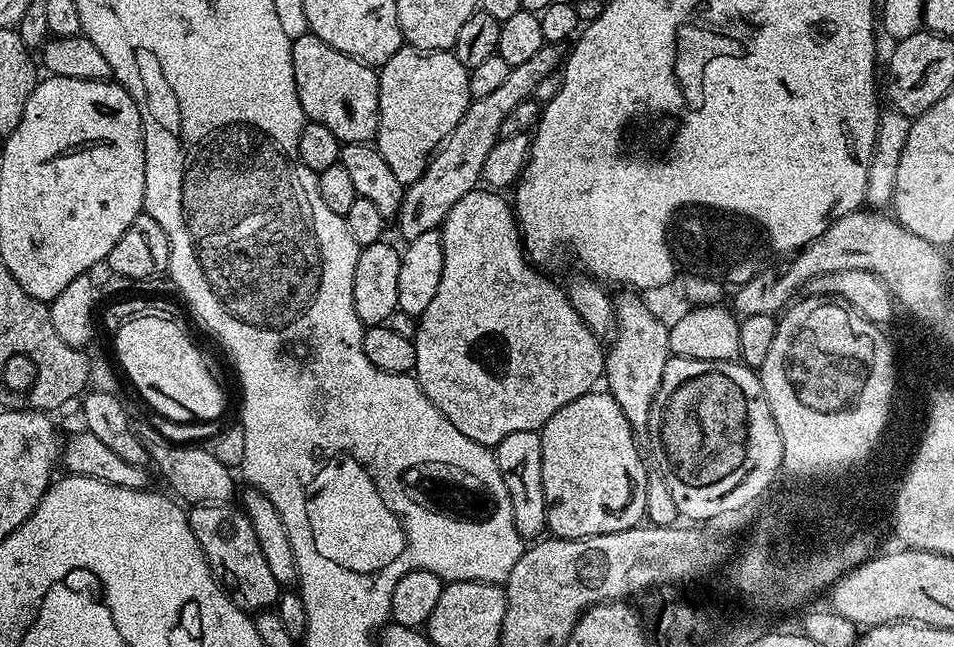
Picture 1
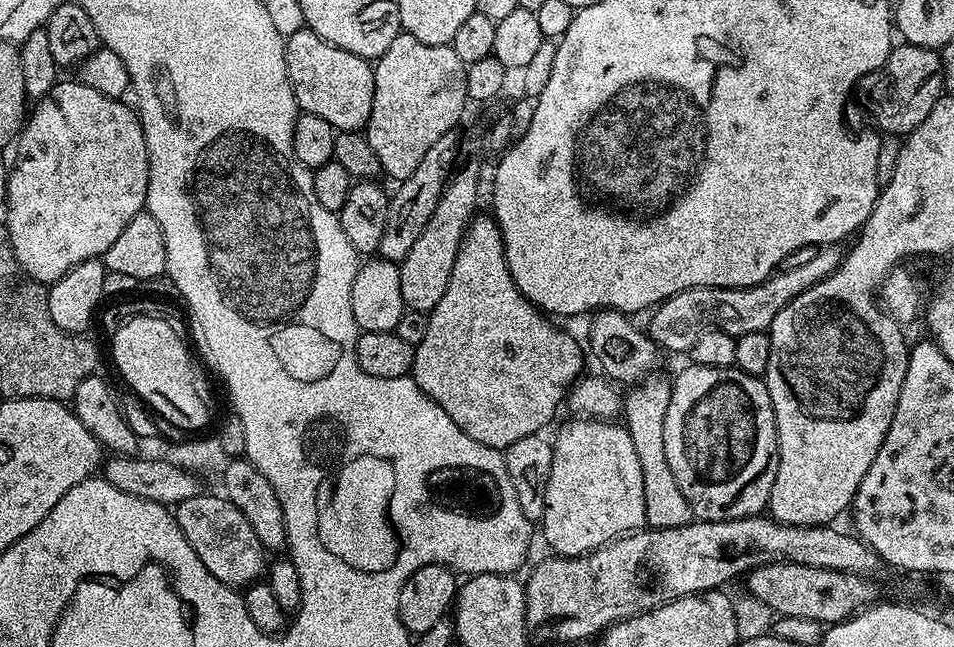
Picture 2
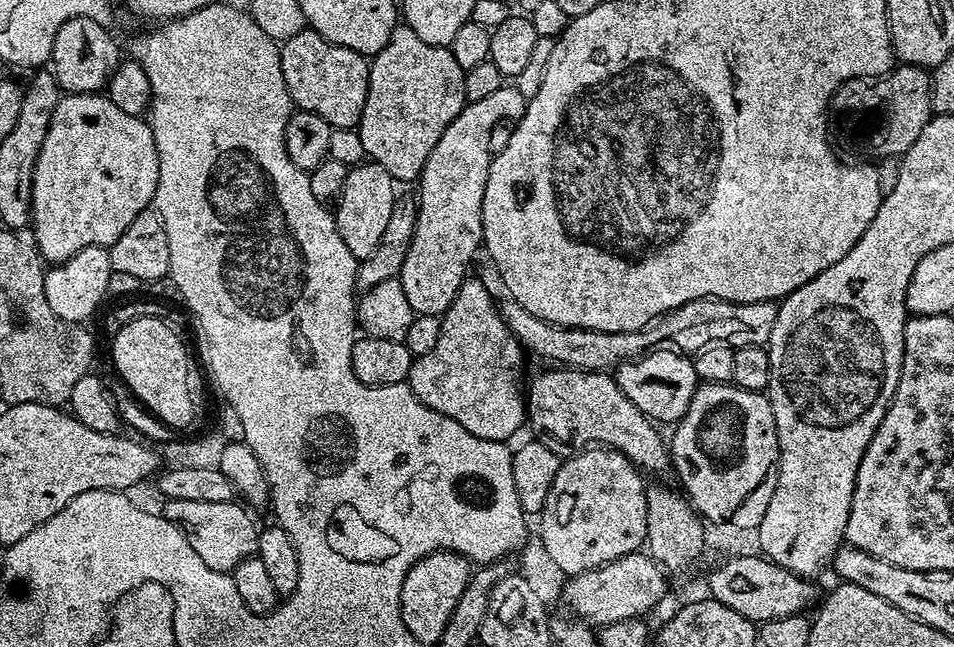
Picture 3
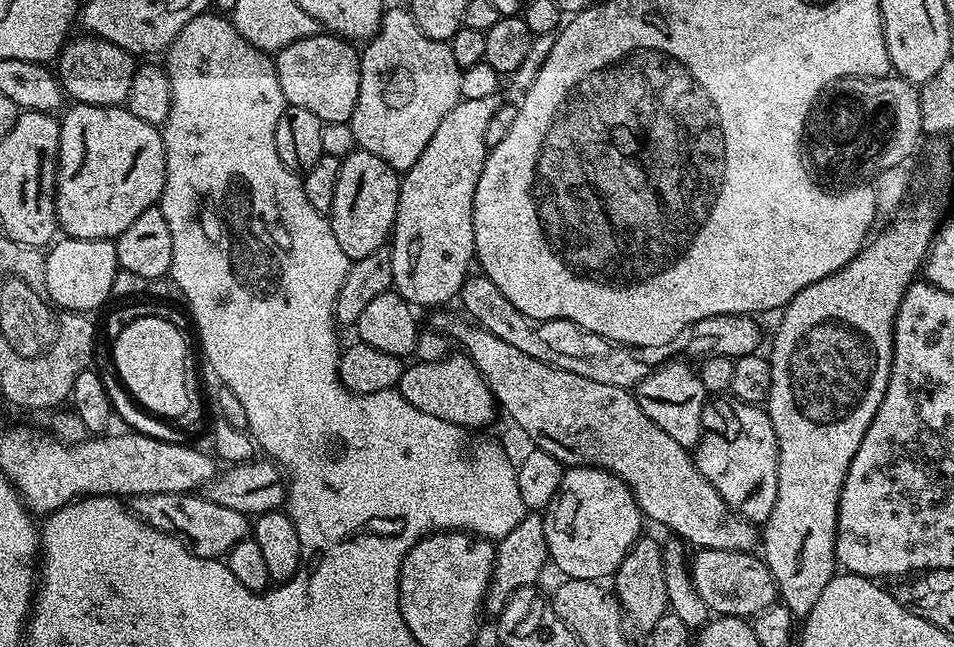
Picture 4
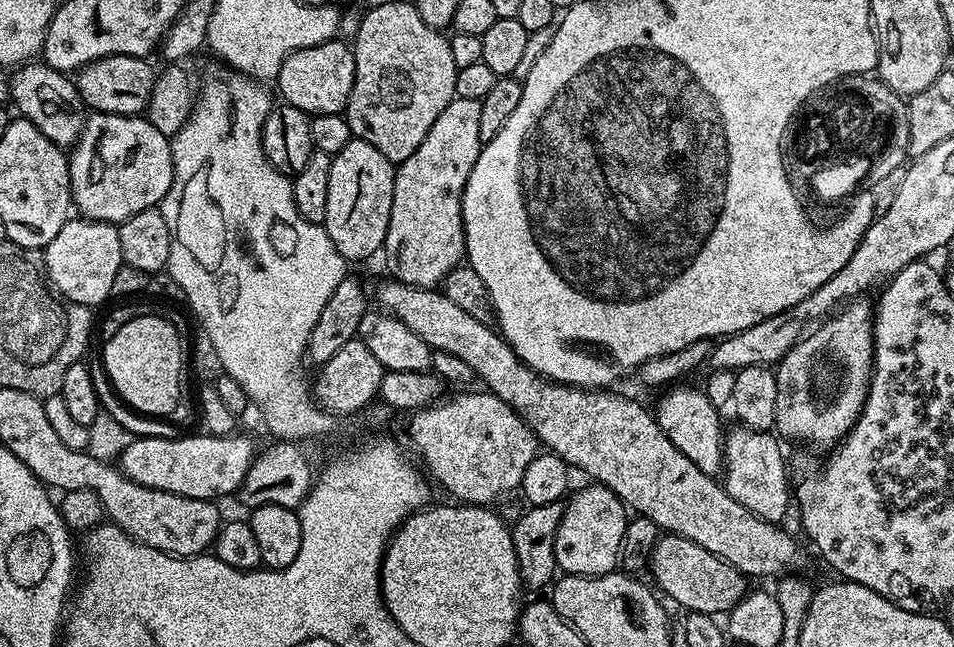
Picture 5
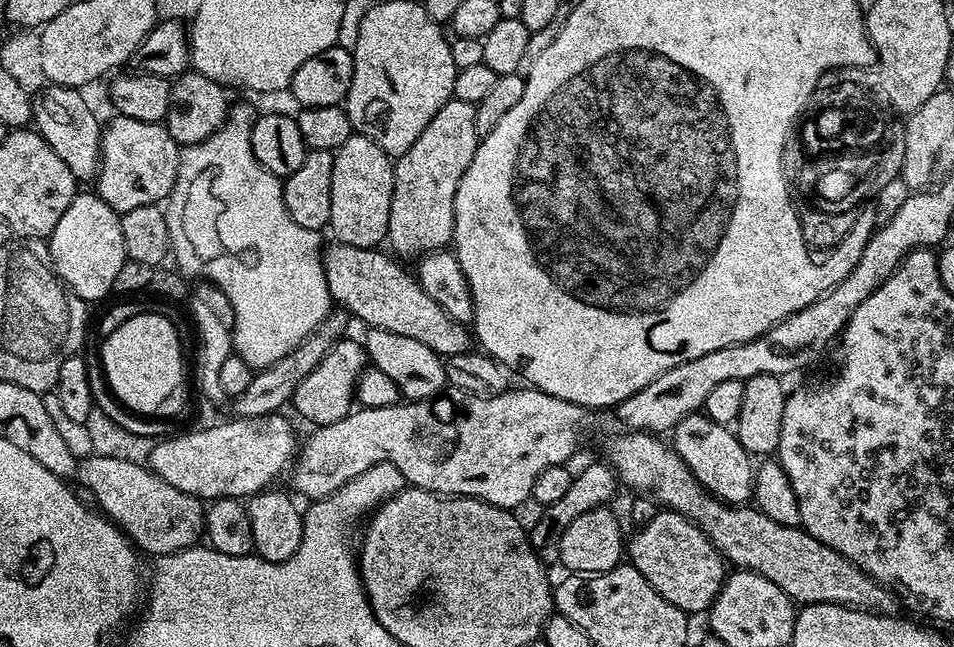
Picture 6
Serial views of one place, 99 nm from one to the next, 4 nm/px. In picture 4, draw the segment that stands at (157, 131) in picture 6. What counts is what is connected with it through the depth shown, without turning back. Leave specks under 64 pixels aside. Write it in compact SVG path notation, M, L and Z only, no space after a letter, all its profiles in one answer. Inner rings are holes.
M73 103L68 113L63 113L60 120L60 155L56 157L56 222L59 231L65 237L94 238L95 240L115 241L116 237L142 214L142 210L153 207L159 201L164 183L166 182L166 154L164 153L164 138L161 129L150 122L142 122L142 118L134 118L134 114L128 112L127 107L113 106L103 108L93 104Z

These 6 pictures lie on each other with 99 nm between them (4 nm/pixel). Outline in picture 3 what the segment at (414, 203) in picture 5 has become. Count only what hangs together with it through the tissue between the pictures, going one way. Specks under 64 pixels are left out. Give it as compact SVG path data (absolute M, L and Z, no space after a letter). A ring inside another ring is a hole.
M502 86L486 98L478 98L478 102L465 103L458 118L442 130L442 138L430 150L418 181L420 196L414 238L398 277L413 313L443 316L469 275L468 267L484 242L482 202L494 155L490 150L490 130L494 130L499 120L519 120L525 103L515 86Z

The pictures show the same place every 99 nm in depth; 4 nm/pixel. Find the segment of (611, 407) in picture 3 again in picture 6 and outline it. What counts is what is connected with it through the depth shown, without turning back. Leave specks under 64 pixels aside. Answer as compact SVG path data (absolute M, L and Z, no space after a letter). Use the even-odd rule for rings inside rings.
M332 242L329 248L327 245L323 249L324 273L333 301L351 317L356 319L357 316L364 326L378 330L394 330L394 334L414 338L417 342L422 342L422 346L430 346L430 350L434 350L441 358L467 353L474 344L474 336L469 325L458 322L446 310L442 310L442 306L438 306L438 302L434 302L434 298L430 298L430 294L422 290L415 275L400 265L403 263L399 259L393 258L387 251L380 251L384 250L359 248L339 242ZM624 430L608 444L607 463L616 473L619 483L633 488L636 494L647 494L661 509L682 514L710 538L713 546L729 565L746 572L757 572L770 578L797 605L845 604L866 612L892 614L896 609L897 593L879 584L857 564L850 562L838 550L818 542L803 527L791 528L774 522L755 506L726 504L707 492L682 462L671 443L664 444L651 432Z

